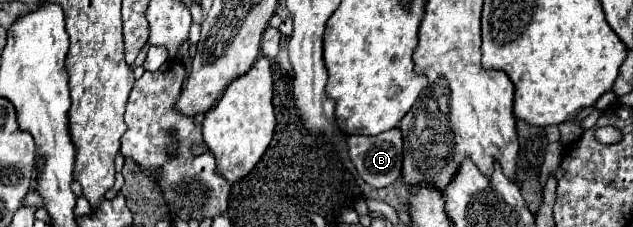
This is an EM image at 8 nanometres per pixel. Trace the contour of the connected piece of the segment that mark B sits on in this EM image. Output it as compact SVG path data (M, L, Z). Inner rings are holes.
M390 129L386 133L380 133L378 137L364 137L364 135L350 135L348 137L348 155L354 163L358 175L370 185L370 187L388 187L402 175L402 135L400 129Z

